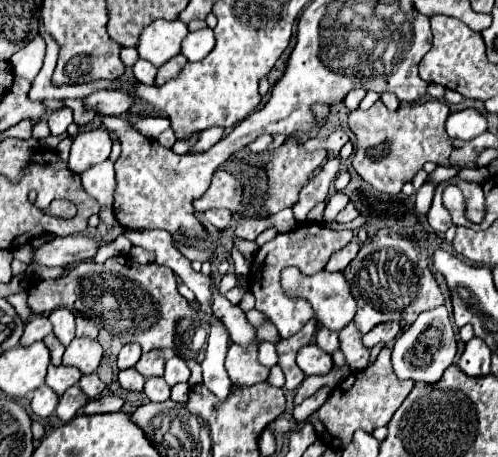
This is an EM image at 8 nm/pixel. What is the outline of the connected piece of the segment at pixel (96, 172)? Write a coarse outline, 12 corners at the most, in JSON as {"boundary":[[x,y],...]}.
{"boundary":[[113,162],[81,174],[87,194],[101,204],[99,220],[107,230],[117,224]]}

